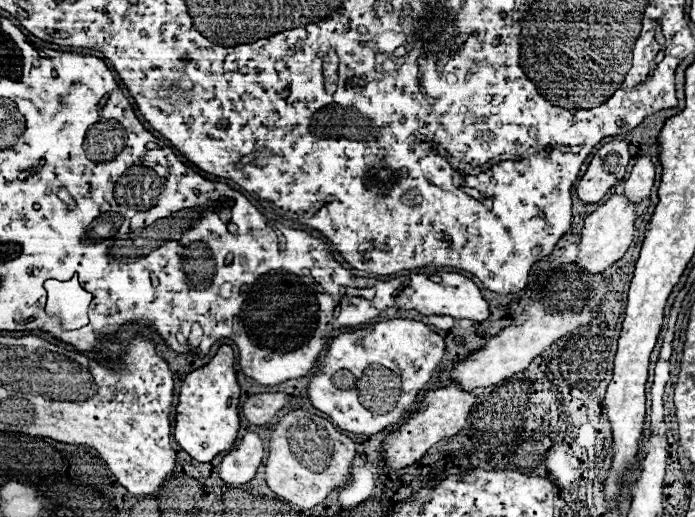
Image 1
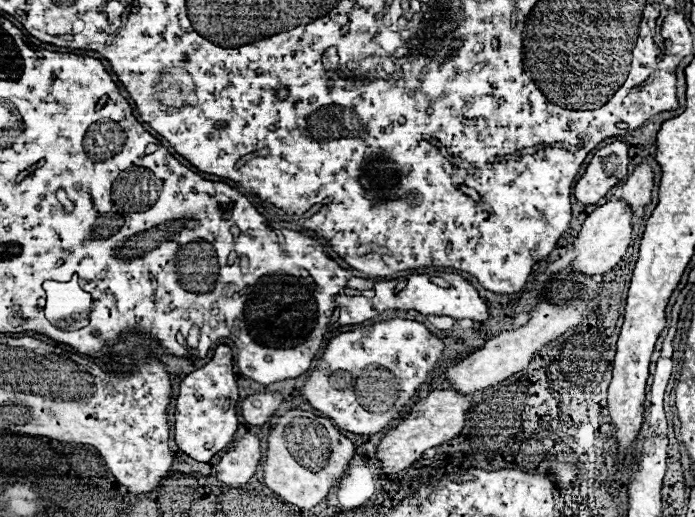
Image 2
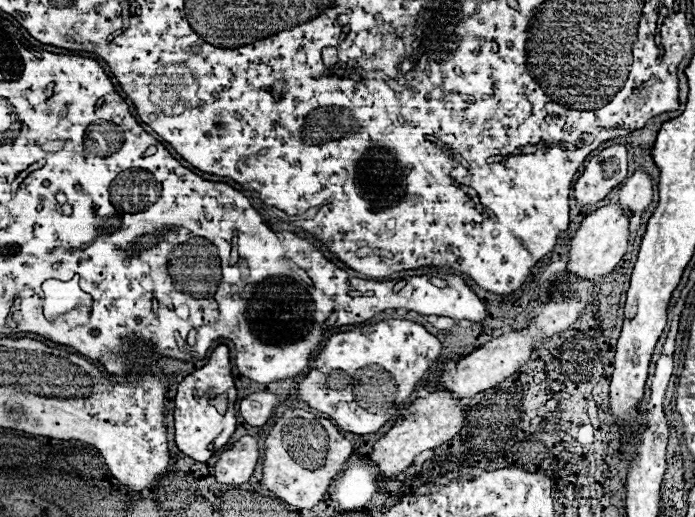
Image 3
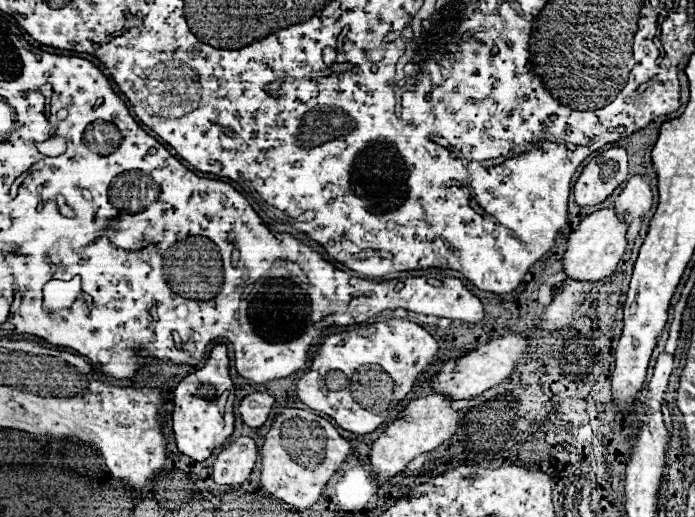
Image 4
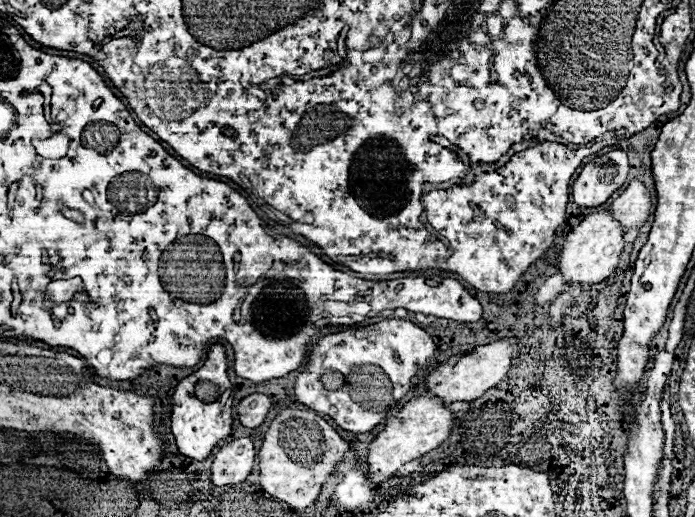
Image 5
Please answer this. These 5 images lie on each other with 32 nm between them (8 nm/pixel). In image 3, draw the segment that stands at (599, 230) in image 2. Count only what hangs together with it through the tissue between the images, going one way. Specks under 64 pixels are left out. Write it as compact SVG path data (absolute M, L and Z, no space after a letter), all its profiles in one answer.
M612 202L608 206L602 206L594 210L590 216L586 216L580 224L580 230L570 242L570 260L568 270L576 276L594 280L614 270L614 266L622 260L622 256L628 250L630 242L630 212L624 210L618 202Z

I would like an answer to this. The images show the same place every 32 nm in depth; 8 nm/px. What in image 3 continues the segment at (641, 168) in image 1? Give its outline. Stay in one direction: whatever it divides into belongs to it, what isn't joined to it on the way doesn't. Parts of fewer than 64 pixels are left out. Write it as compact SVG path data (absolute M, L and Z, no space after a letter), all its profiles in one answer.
M646 168L636 170L620 188L618 196L624 210L632 210L632 214L644 214L652 202L652 176Z

